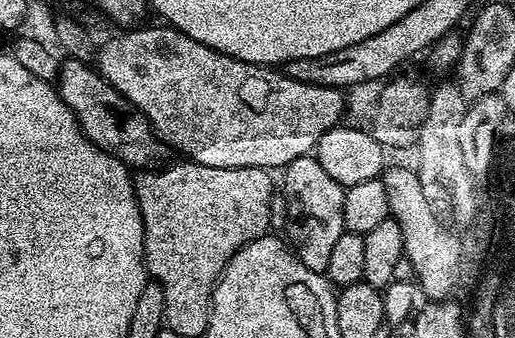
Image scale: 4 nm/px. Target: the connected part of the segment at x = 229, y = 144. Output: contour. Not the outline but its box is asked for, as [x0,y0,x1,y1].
[96,26,346,170]

